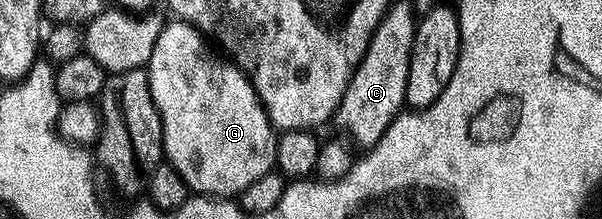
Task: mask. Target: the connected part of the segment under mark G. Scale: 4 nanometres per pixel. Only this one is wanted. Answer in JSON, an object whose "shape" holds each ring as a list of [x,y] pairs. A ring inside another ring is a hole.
{"shape":[[[169,20],[158,35],[158,43],[154,43],[146,72],[152,102],[162,125],[164,157],[193,194],[230,199],[247,191],[254,179],[262,179],[262,175],[273,172],[277,130],[268,122],[264,105],[258,99],[252,82],[231,60],[221,56],[204,34],[185,21]]]}

